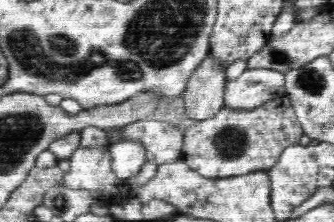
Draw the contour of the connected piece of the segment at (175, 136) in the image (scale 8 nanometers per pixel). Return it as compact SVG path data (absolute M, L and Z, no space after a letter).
M159 117L158 122L147 122L146 119L143 119L126 125L123 131L123 138L125 140L131 140L131 138L142 140L147 145L147 157L149 157L149 161L159 163L160 165L171 164L171 162L177 162L177 160L181 159L183 154L181 136L179 136L179 132L173 127L175 127L175 124L174 126L159 124Z

